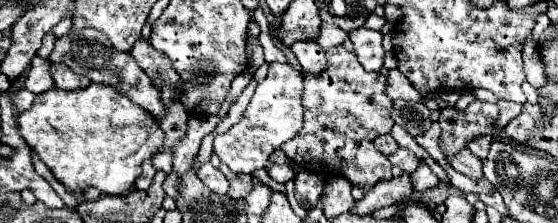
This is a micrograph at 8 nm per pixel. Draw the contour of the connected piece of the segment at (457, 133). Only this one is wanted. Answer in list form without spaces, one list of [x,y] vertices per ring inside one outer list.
[[[474,101],[464,111],[446,107],[440,113],[440,149],[444,155],[456,155],[480,135],[494,135],[498,119],[498,105]]]

